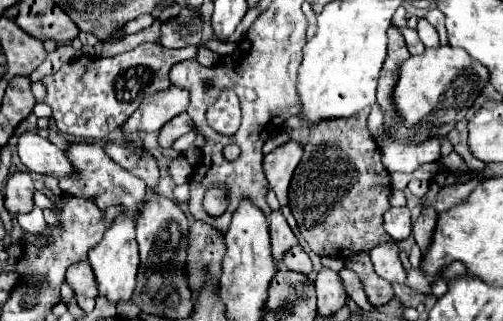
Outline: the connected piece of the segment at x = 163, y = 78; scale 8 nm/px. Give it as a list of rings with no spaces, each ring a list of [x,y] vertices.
[[[142,43],[116,57],[96,59],[82,55],[42,79],[46,87],[46,103],[52,107],[52,117],[60,131],[74,135],[78,141],[98,141],[108,137],[116,127],[122,127],[144,97],[170,87],[168,71],[176,61],[194,57],[196,47],[166,49],[160,43]]]

